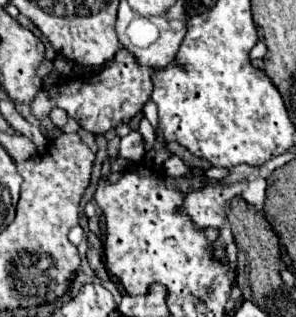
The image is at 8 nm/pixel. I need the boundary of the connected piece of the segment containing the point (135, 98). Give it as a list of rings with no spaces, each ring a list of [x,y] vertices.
[[[121,49],[113,57],[113,61],[107,63],[95,77],[55,85],[49,91],[41,89],[31,103],[31,109],[33,109],[33,115],[41,119],[41,117],[49,115],[53,105],[57,105],[57,107],[65,109],[69,113],[69,117],[77,119],[77,123],[83,125],[83,129],[97,135],[97,133],[115,129],[119,123],[135,117],[143,109],[145,101],[151,97],[151,89],[153,89],[151,67],[139,67],[135,63],[133,55],[127,49]]]

